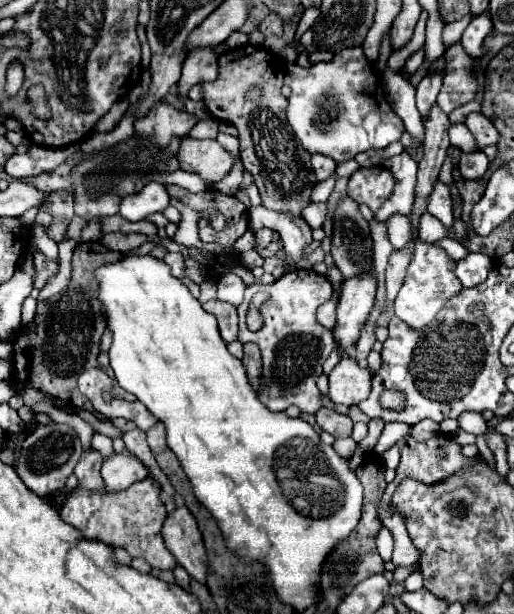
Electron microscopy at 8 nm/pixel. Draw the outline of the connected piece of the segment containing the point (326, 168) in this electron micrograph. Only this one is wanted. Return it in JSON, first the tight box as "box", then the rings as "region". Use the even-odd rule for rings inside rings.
{"box":[312,155,336,181],"region":[[[312,155],[312,169],[316,173],[316,181],[324,181],[332,175],[336,163],[330,159],[330,157],[324,157],[324,155]]]}

